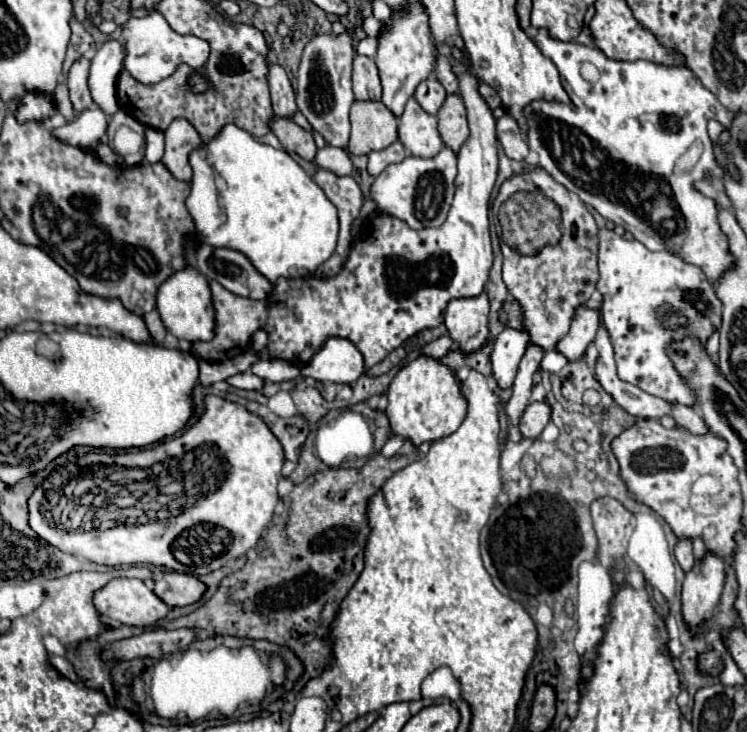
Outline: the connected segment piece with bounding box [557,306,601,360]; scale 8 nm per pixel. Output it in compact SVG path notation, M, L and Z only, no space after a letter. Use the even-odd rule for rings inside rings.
M579 306L577 314L573 316L569 334L557 342L557 350L563 352L569 360L577 360L585 354L587 346L595 340L595 334L599 330L599 312L591 310L587 306Z

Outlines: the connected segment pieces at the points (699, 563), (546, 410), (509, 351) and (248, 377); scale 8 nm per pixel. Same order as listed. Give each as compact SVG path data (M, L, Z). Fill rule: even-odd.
M705 552L685 574L683 582L683 618L691 628L711 618L725 584L725 560Z
M545 400L531 402L521 416L519 430L525 438L537 438L549 420L551 420L551 406Z
M505 328L495 338L493 352L491 352L491 366L499 388L507 390L513 386L513 380L517 376L517 366L525 354L527 342L529 342L527 332L519 332L511 328Z
M243 372L243 374L235 374L227 380L231 386L241 388L241 390L259 390L263 386L263 380L259 376L255 376L253 372Z

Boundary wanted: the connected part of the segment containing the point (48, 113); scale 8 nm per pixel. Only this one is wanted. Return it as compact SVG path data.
M29 90L29 94L19 96L19 104L15 108L15 118L17 122L25 124L25 122L39 122L43 124L47 118L51 118L55 114L55 102L51 94L33 94Z

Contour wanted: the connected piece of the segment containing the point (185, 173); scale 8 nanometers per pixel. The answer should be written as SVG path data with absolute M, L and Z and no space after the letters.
M175 118L169 130L165 130L165 156L161 162L177 180L191 180L193 170L189 166L189 152L197 146L203 146L201 136L185 118Z

